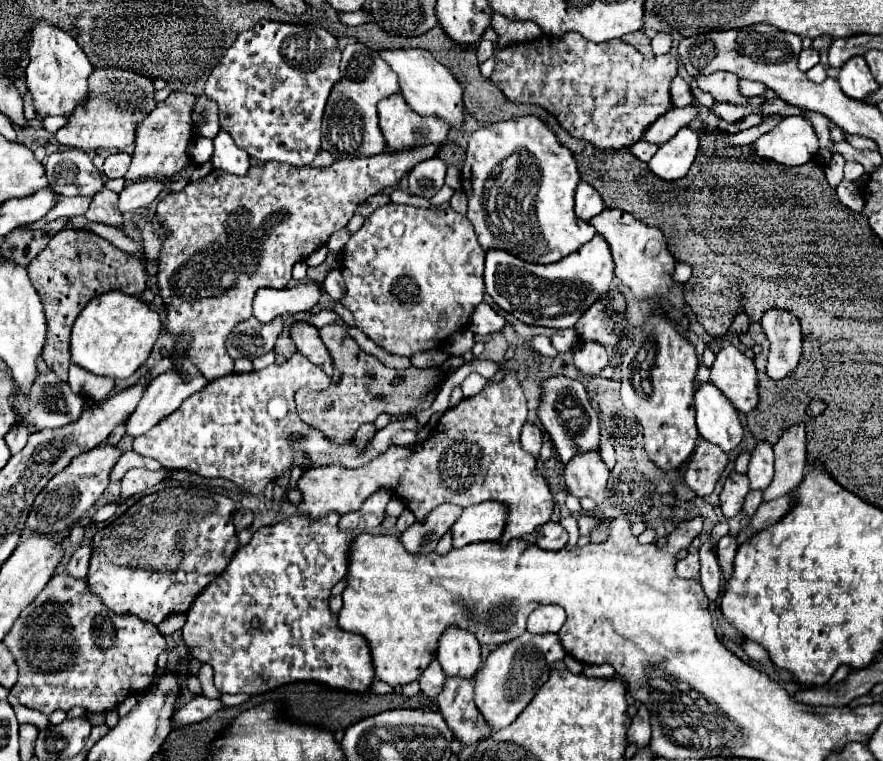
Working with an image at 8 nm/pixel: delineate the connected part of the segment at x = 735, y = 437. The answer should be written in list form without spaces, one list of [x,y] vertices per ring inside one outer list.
[[[712,383],[696,385],[694,405],[700,435],[724,451],[732,451],[744,433],[734,405]]]

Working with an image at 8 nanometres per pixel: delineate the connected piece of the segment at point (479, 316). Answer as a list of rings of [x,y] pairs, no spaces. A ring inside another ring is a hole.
[[[482,301],[478,309],[472,313],[468,329],[476,335],[492,335],[492,333],[500,333],[506,325],[508,321],[500,313],[496,313],[486,301]]]

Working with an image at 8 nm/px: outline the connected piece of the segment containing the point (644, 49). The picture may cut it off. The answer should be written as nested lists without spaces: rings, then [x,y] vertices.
[[[634,31],[634,33],[628,33],[628,35],[624,35],[624,37],[620,37],[622,41],[626,41],[628,45],[632,45],[634,49],[638,49],[644,57],[654,57],[654,53],[652,53],[652,47],[650,47],[650,39],[642,33],[642,31]]]

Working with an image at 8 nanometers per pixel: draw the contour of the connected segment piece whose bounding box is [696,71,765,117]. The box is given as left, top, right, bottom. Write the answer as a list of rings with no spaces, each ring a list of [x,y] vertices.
[[[718,71],[718,73],[712,73],[712,75],[702,75],[702,77],[696,77],[696,83],[702,91],[710,93],[716,101],[732,103],[732,105],[738,105],[738,107],[750,107],[750,109],[756,111],[758,117],[764,117],[762,109],[764,109],[765,97],[763,95],[744,97],[738,89],[738,77],[734,77],[732,73]]]

